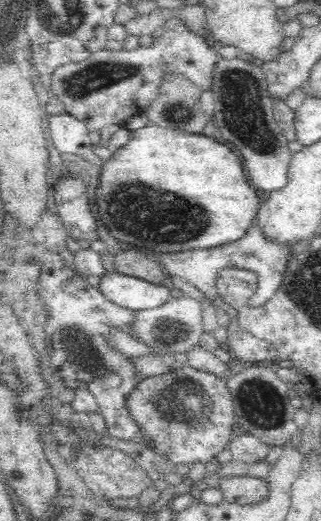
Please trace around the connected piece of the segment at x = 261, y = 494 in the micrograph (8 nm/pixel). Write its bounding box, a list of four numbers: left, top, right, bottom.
[220,477,272,505]

